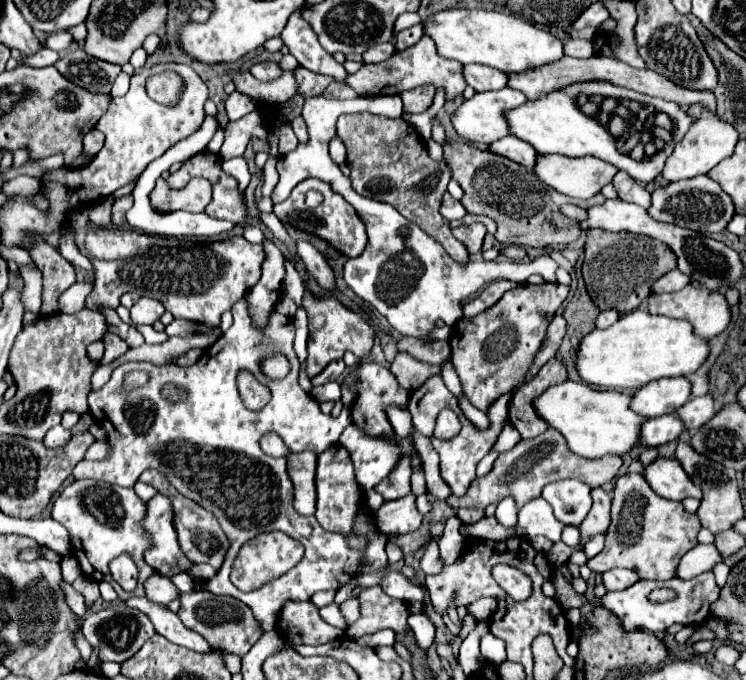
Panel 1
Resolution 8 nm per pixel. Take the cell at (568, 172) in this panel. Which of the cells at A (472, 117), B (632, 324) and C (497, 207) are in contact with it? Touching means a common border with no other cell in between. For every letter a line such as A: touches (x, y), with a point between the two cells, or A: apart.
A: apart
B: apart
C: touches (560, 191)

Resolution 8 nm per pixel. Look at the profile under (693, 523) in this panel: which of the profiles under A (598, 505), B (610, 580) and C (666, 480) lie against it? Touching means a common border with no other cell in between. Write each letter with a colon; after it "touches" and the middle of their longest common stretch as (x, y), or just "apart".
A: touches (610, 513)
B: touches (624, 568)
C: touches (655, 491)

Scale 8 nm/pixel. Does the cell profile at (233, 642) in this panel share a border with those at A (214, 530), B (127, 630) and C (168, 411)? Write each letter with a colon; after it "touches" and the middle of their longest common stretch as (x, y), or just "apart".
A: apart
B: apart
C: touches (239, 601)

